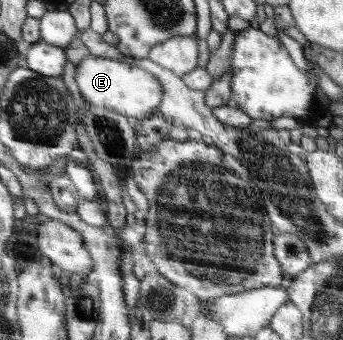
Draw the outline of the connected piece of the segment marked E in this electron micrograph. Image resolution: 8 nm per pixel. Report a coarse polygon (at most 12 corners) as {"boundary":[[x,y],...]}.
{"boundary":[[88,55],[75,82],[88,106],[145,118],[164,87],[149,71]]}

